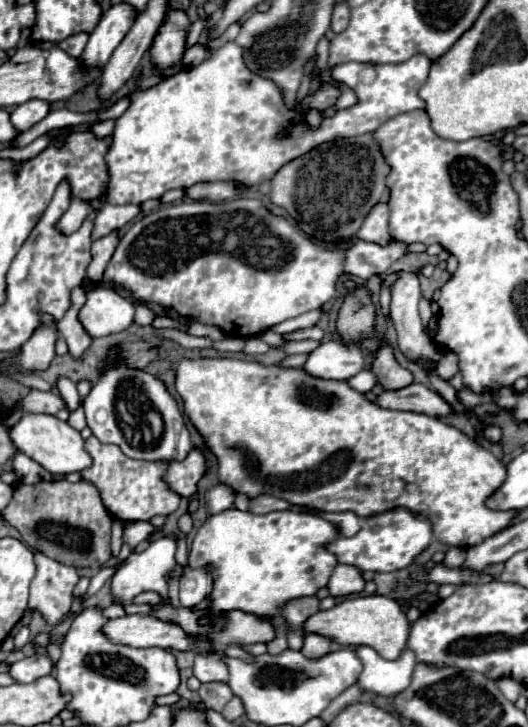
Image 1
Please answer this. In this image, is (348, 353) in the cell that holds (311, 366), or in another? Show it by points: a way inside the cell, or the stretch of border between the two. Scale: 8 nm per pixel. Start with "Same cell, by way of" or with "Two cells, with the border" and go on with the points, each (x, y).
Same cell, by way of (330, 362)

